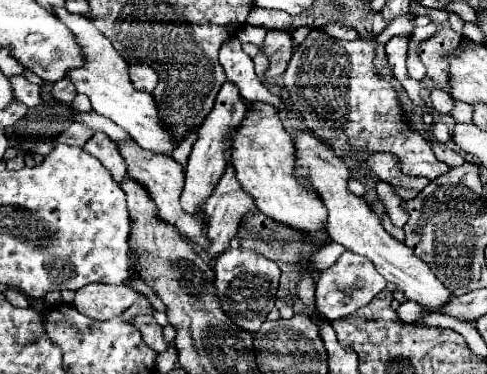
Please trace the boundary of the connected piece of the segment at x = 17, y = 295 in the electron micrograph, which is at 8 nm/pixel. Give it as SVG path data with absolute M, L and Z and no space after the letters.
M7 289L3 292L5 298L13 304L13 306L21 306L21 308L27 308L29 306L29 302L27 302L27 296L25 294L21 294L21 292L17 292L15 289Z

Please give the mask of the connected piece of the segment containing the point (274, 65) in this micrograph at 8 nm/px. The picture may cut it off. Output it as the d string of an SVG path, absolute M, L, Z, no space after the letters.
M269 30L265 40L263 40L263 52L269 58L269 68L265 72L265 78L279 78L287 64L289 64L289 56L293 54L291 48L291 36L287 32L279 32L279 30Z

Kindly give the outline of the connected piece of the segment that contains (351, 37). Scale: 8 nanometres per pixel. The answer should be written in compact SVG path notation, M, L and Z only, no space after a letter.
M337 22L328 23L323 31L338 40L355 41L360 38L356 30L339 26Z

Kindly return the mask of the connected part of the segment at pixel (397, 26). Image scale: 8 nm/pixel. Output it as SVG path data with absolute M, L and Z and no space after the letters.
M403 16L403 18L397 18L397 20L393 20L391 24L389 24L389 28L385 28L385 32L383 34L379 34L379 44L385 44L391 36L395 36L395 34L405 34L405 32L411 32L413 30L413 26L409 24L409 20Z

